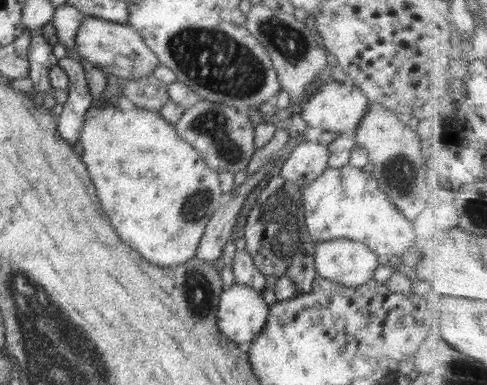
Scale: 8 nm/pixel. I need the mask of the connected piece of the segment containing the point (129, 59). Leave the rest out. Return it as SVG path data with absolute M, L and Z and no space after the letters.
M96 17L83 18L76 33L74 50L86 58L92 66L102 72L118 76L121 80L153 75L153 70L160 65L156 55L144 44L139 32L127 24L115 23Z

